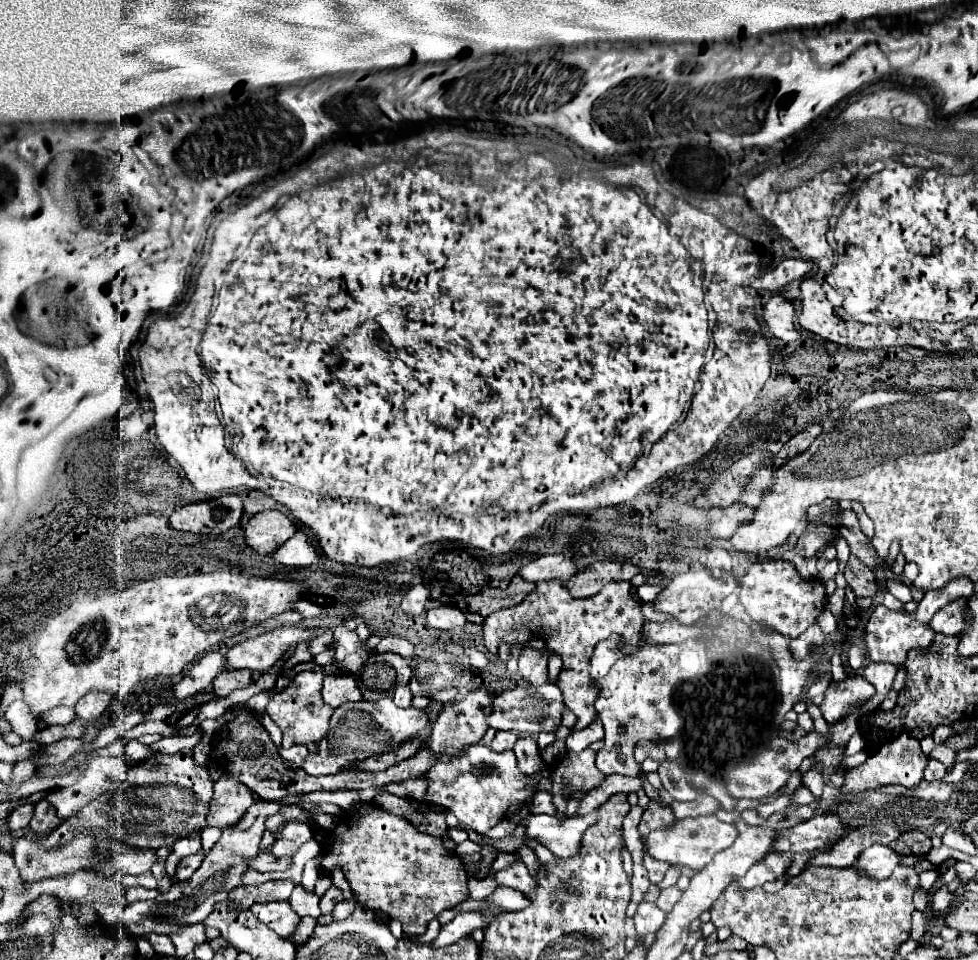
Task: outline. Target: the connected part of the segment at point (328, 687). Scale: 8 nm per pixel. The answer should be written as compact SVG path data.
M325 675L321 693L323 693L323 701L331 707L339 707L341 703L363 699L361 691L357 689L357 683L355 683L353 675L345 675L345 677Z

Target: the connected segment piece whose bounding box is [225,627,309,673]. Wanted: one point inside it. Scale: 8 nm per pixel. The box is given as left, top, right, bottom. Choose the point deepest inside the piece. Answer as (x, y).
(259, 654)

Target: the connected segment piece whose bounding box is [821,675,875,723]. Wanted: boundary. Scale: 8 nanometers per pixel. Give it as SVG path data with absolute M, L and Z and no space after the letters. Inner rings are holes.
M859 675L847 677L845 681L831 681L825 691L825 699L821 703L821 713L827 723L837 721L845 713L847 705L865 701L871 695L875 695L873 685Z

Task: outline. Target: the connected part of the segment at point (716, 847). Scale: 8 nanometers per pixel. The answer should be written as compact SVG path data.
M699 815L693 819L675 819L665 829L655 829L653 833L649 833L649 837L645 837L643 843L653 859L667 861L671 865L685 865L693 871L699 871L713 859L717 851L731 847L735 837L737 837L735 825L723 823L715 815Z

